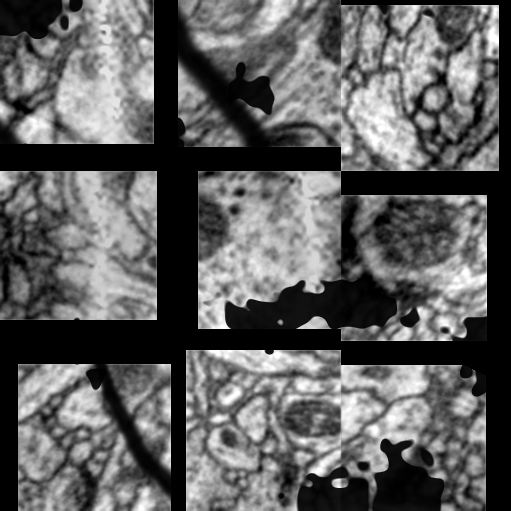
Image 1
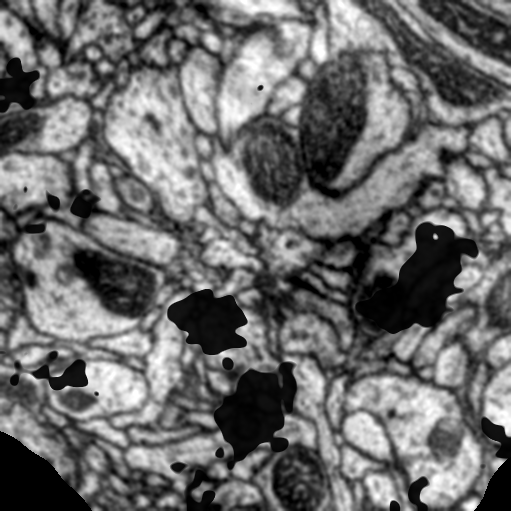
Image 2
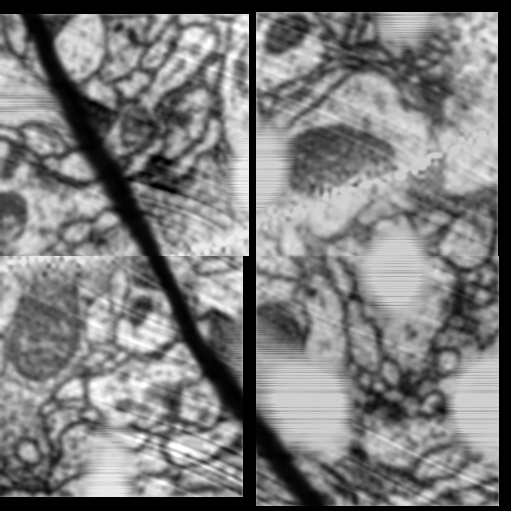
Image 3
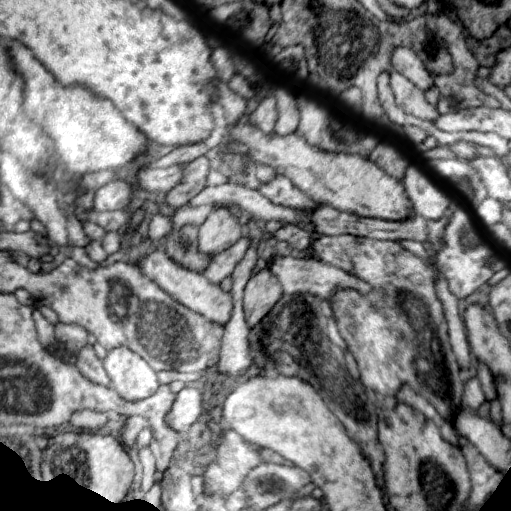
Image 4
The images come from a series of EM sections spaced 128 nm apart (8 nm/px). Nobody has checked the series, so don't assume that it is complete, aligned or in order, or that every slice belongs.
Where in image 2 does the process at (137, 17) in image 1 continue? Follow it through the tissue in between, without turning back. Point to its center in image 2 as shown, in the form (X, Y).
(134, 341)

